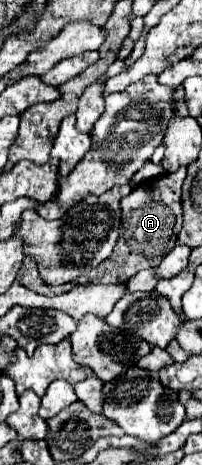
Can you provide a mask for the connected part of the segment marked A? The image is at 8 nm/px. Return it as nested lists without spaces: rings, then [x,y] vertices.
[[[180,167],[174,173],[160,175],[160,179],[154,179],[146,187],[134,187],[132,193],[122,199],[122,203],[120,203],[120,209],[122,209],[120,227],[122,229],[120,229],[120,237],[116,243],[116,251],[104,263],[100,263],[100,267],[92,269],[88,275],[84,275],[72,283],[60,285],[60,287],[50,287],[40,281],[36,261],[32,257],[26,257],[16,279],[34,293],[60,295],[60,293],[70,291],[74,285],[124,283],[130,277],[134,277],[138,271],[154,267],[154,263],[160,263],[162,257],[168,255],[176,247],[176,237],[182,229],[182,191],[180,191],[180,187],[182,187],[184,177],[186,177],[186,167]]]

